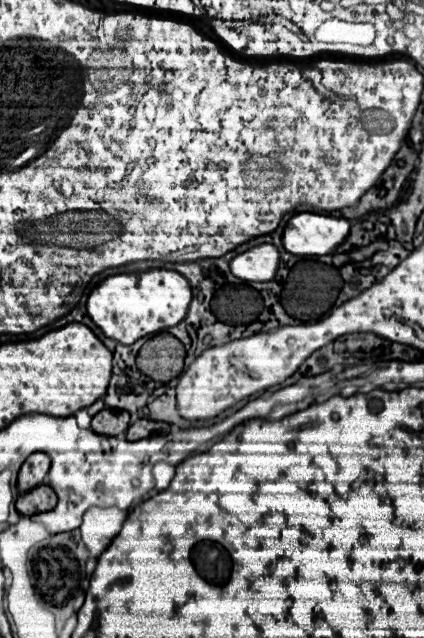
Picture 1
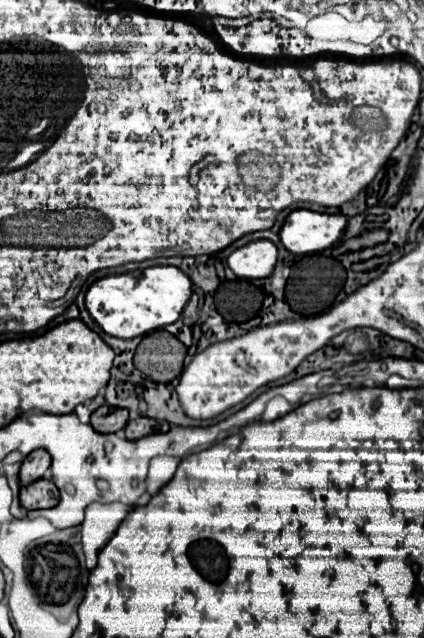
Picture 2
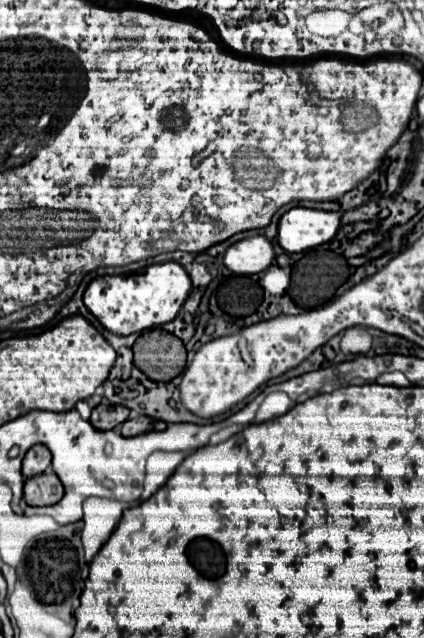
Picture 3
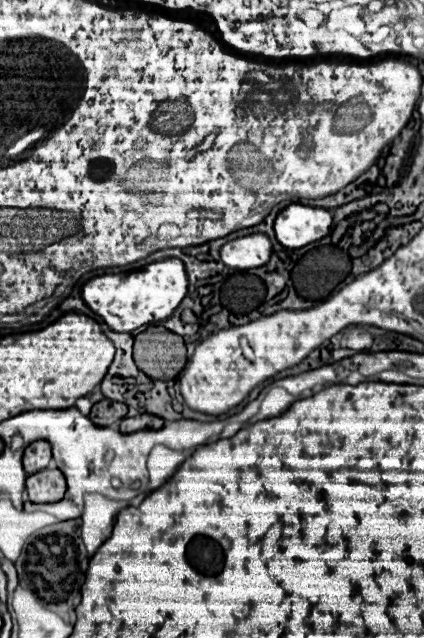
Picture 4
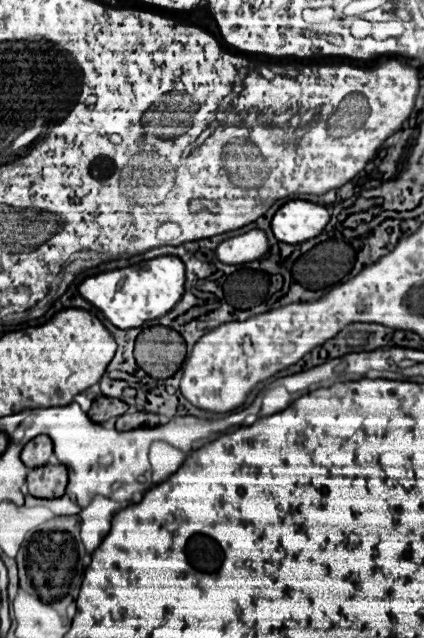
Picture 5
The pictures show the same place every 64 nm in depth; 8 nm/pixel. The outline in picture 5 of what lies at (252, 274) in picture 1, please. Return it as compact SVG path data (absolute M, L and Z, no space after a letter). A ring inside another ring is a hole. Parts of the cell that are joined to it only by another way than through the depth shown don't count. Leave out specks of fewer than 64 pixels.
M250 230L246 234L228 238L218 244L216 256L224 264L244 264L246 260L258 260L268 248L266 234L262 230Z

